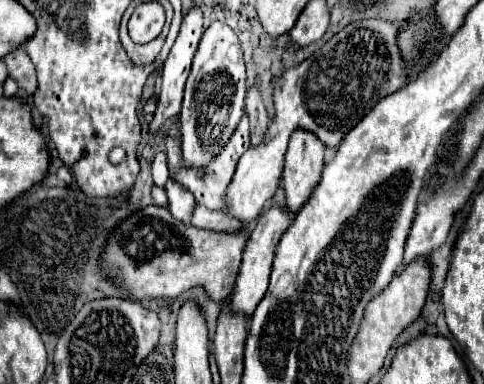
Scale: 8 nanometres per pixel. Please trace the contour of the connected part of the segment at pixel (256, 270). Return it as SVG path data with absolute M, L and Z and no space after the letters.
M271 207L269 211L265 211L261 215L261 219L255 223L255 229L249 235L249 241L245 243L245 251L243 251L243 261L239 267L239 275L237 275L237 283L235 289L229 297L229 307L235 313L243 313L245 317L253 315L253 309L257 307L257 303L263 299L263 295L267 293L267 285L269 285L269 273L271 273L271 263L273 263L273 253L275 247L281 239L281 235L287 231L287 227L291 225L293 217L289 215L289 211L285 207Z

